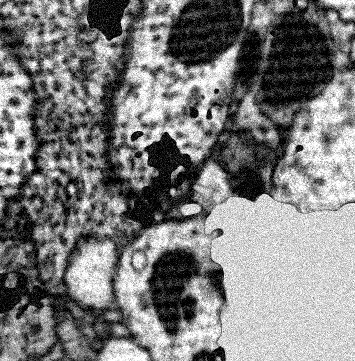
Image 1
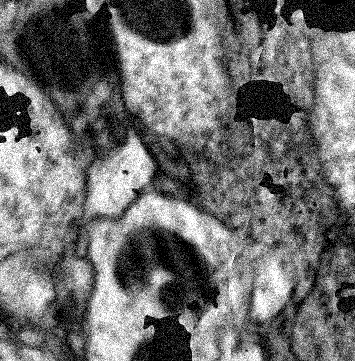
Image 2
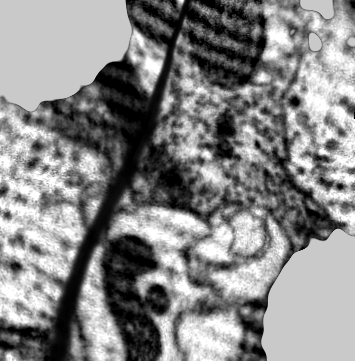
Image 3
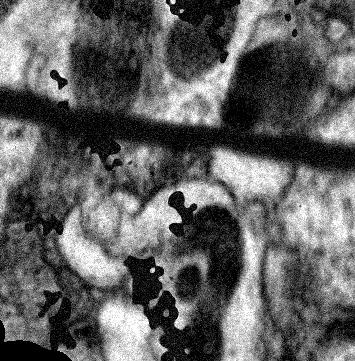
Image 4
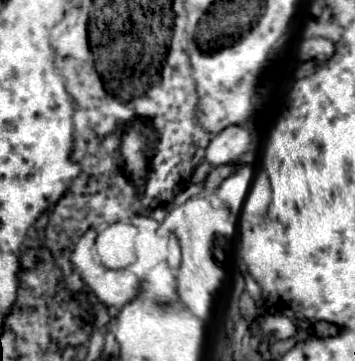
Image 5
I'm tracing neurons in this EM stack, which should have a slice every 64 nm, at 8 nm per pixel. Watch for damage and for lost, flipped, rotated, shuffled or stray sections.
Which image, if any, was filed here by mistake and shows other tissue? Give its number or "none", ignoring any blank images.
none

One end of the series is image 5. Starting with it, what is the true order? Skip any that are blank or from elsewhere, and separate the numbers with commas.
5, 3, 4, 2, 1

